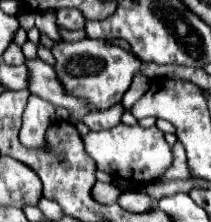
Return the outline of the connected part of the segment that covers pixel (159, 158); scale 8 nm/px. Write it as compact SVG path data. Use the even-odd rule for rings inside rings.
M118 124L110 130L89 132L82 138L85 151L96 162L98 170L122 178L132 186L144 186L156 178L160 178L172 166L172 148L168 146L164 132L156 126L142 128L142 126L126 126Z

